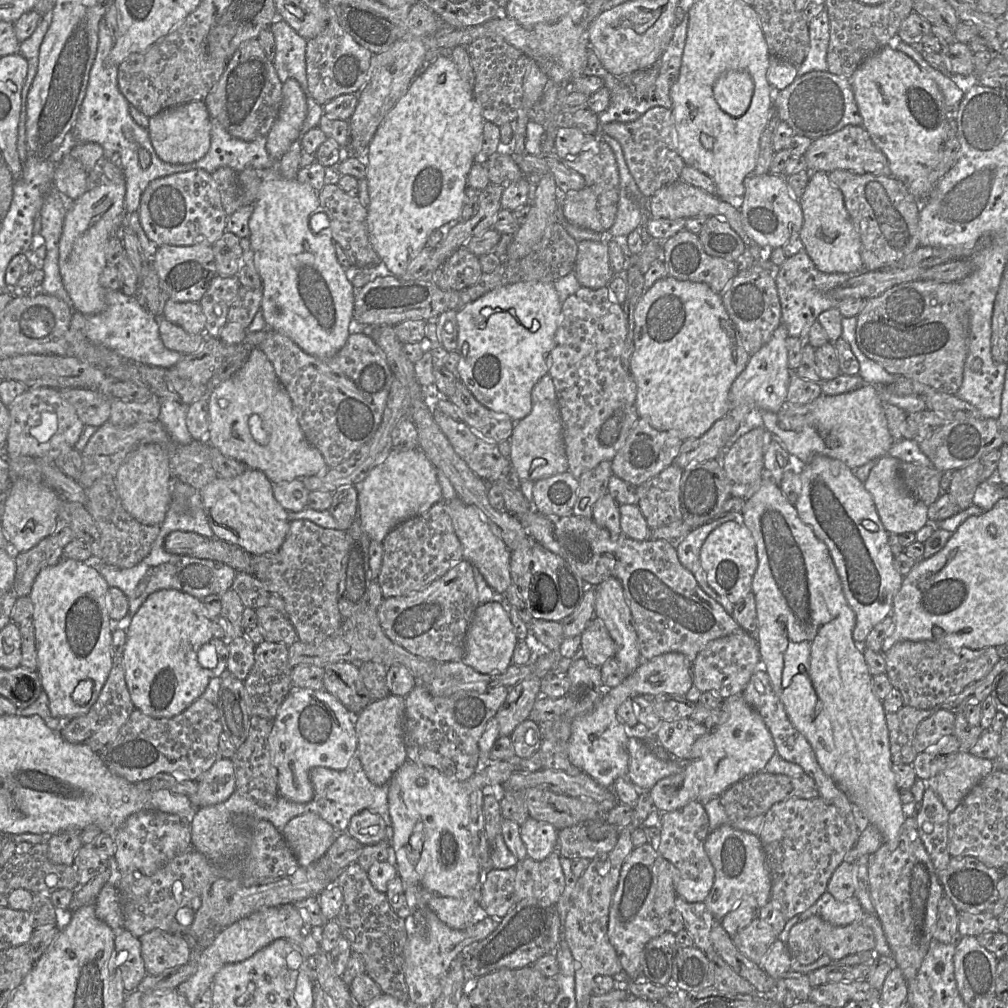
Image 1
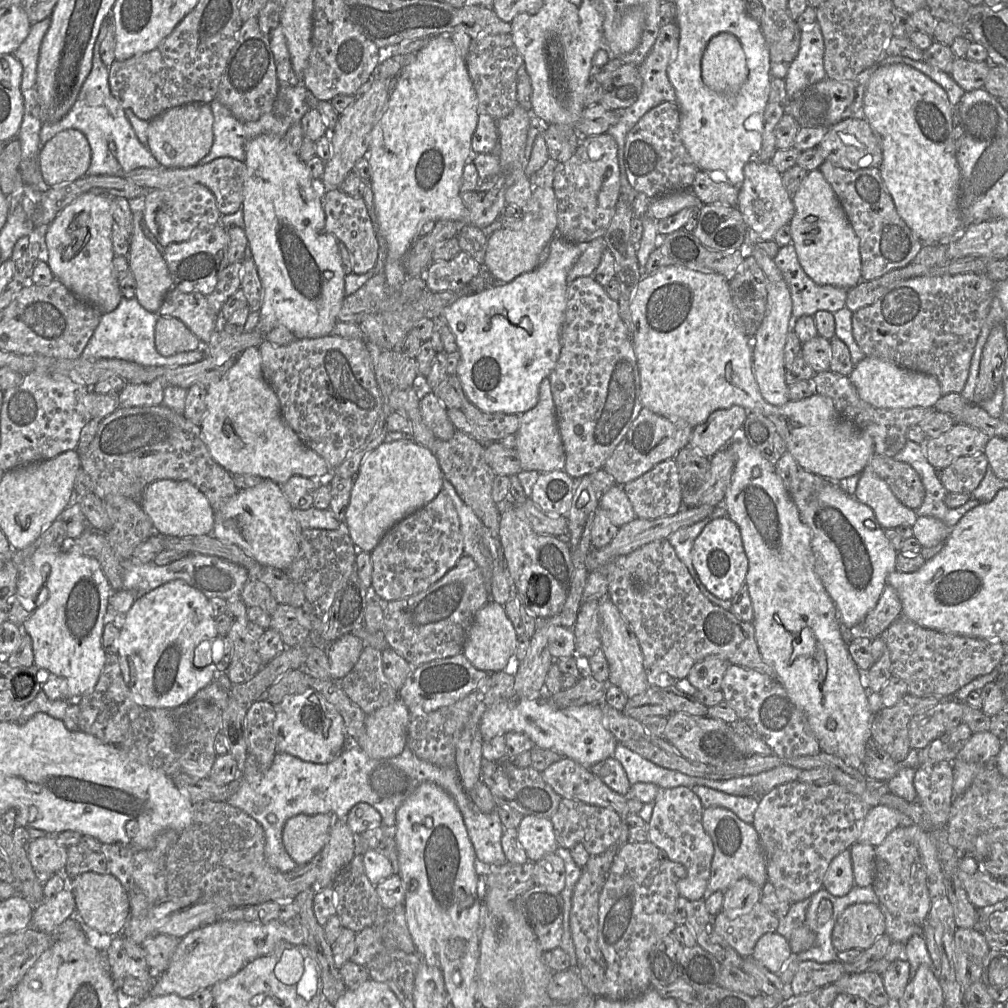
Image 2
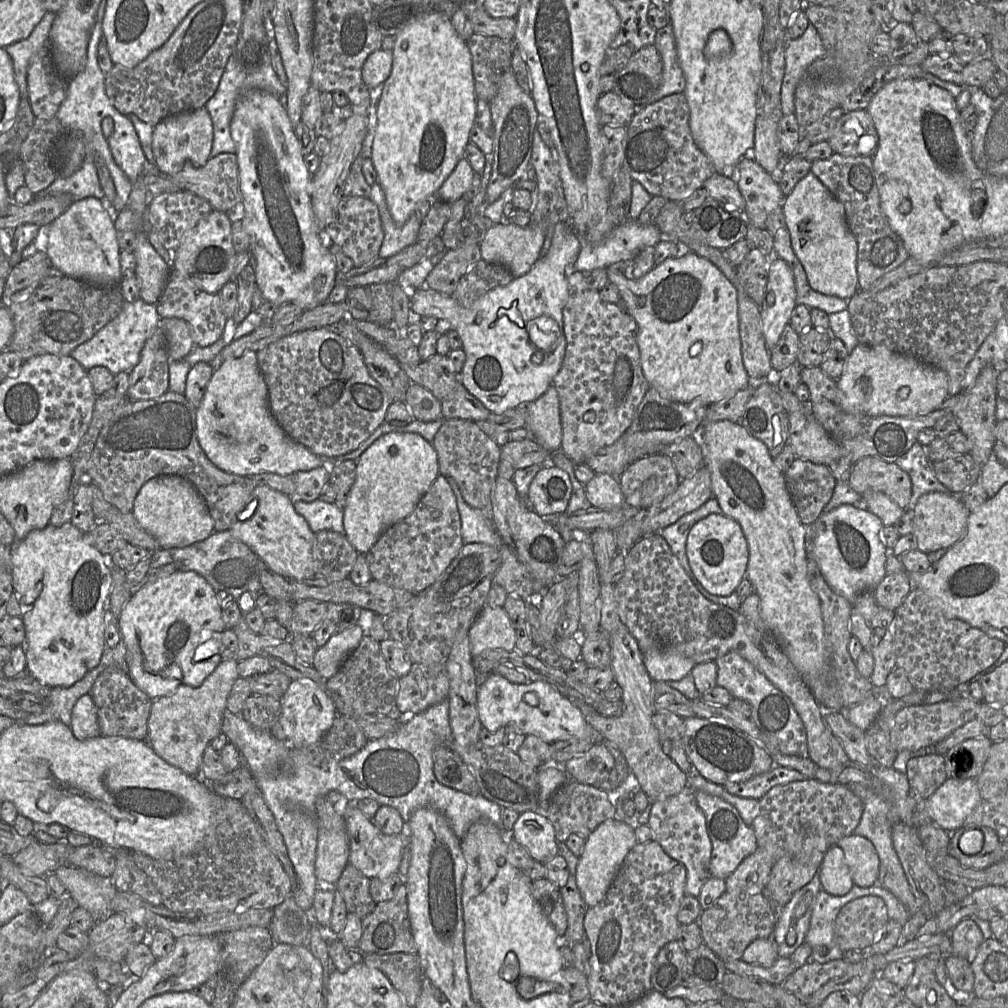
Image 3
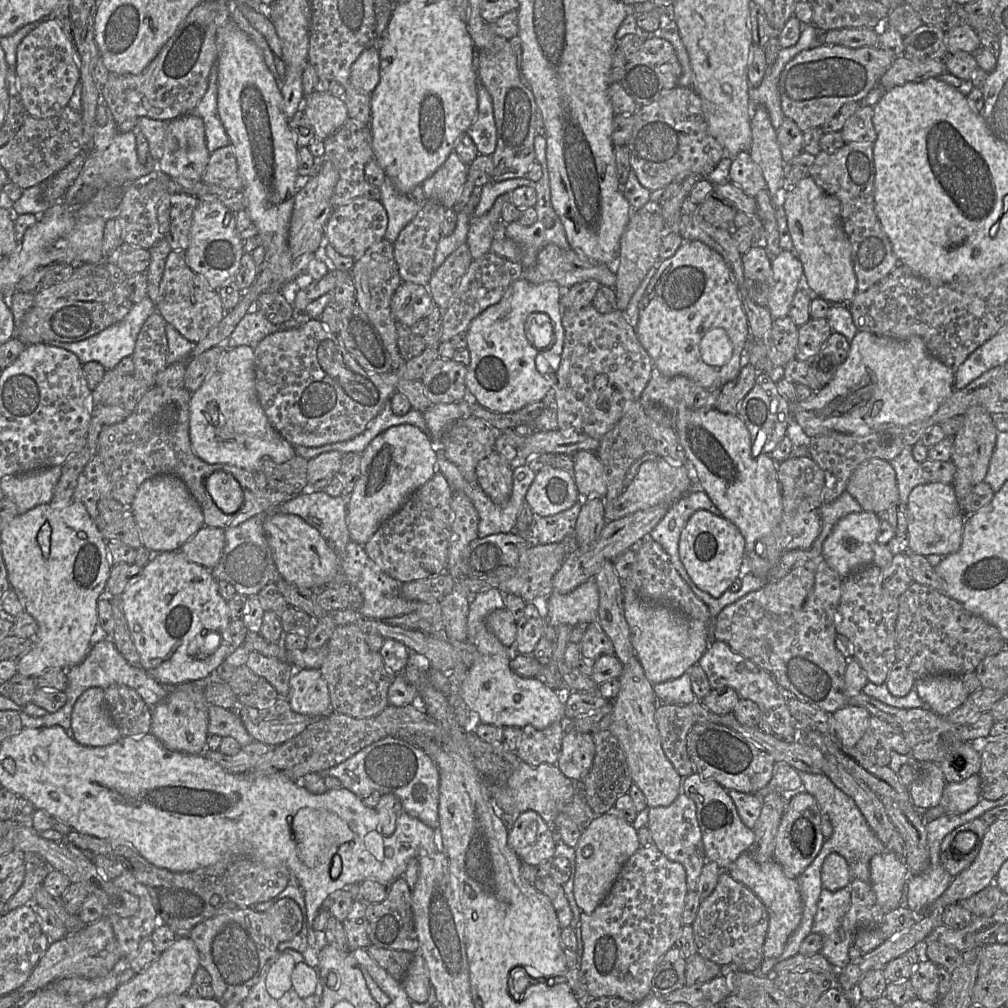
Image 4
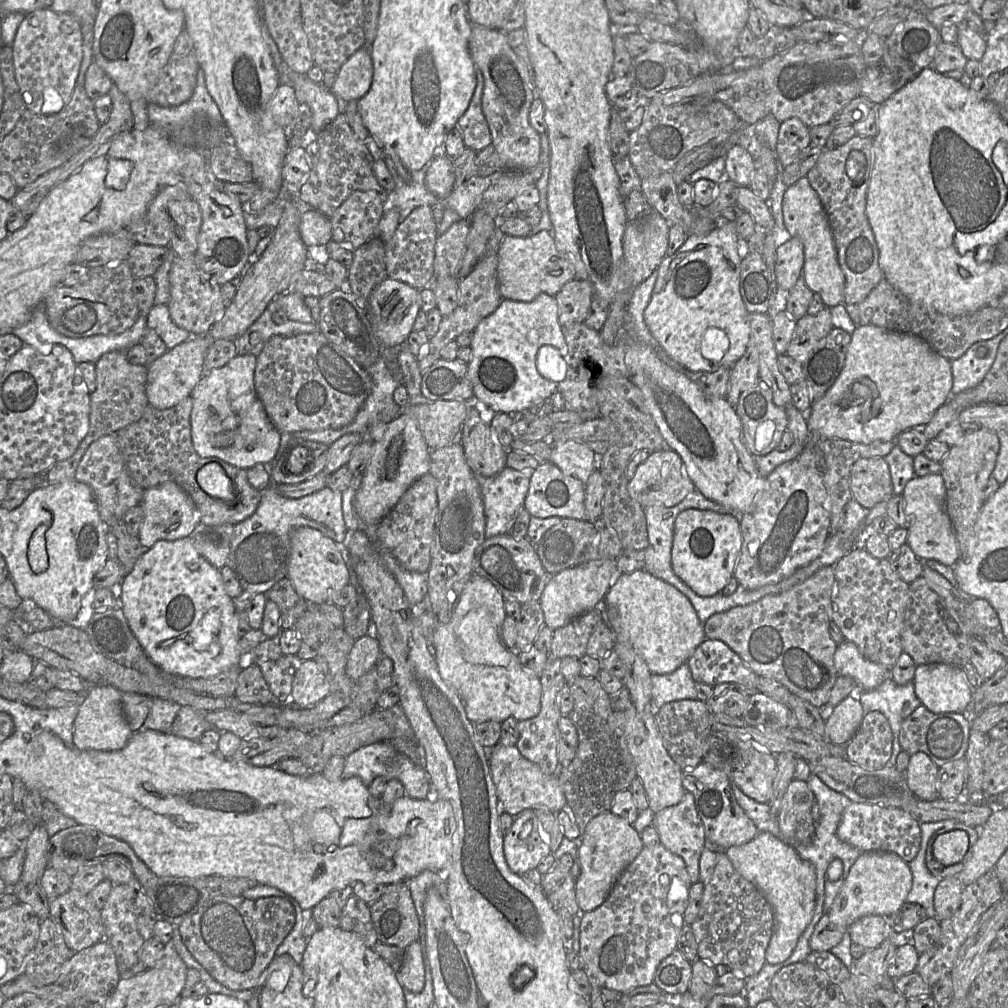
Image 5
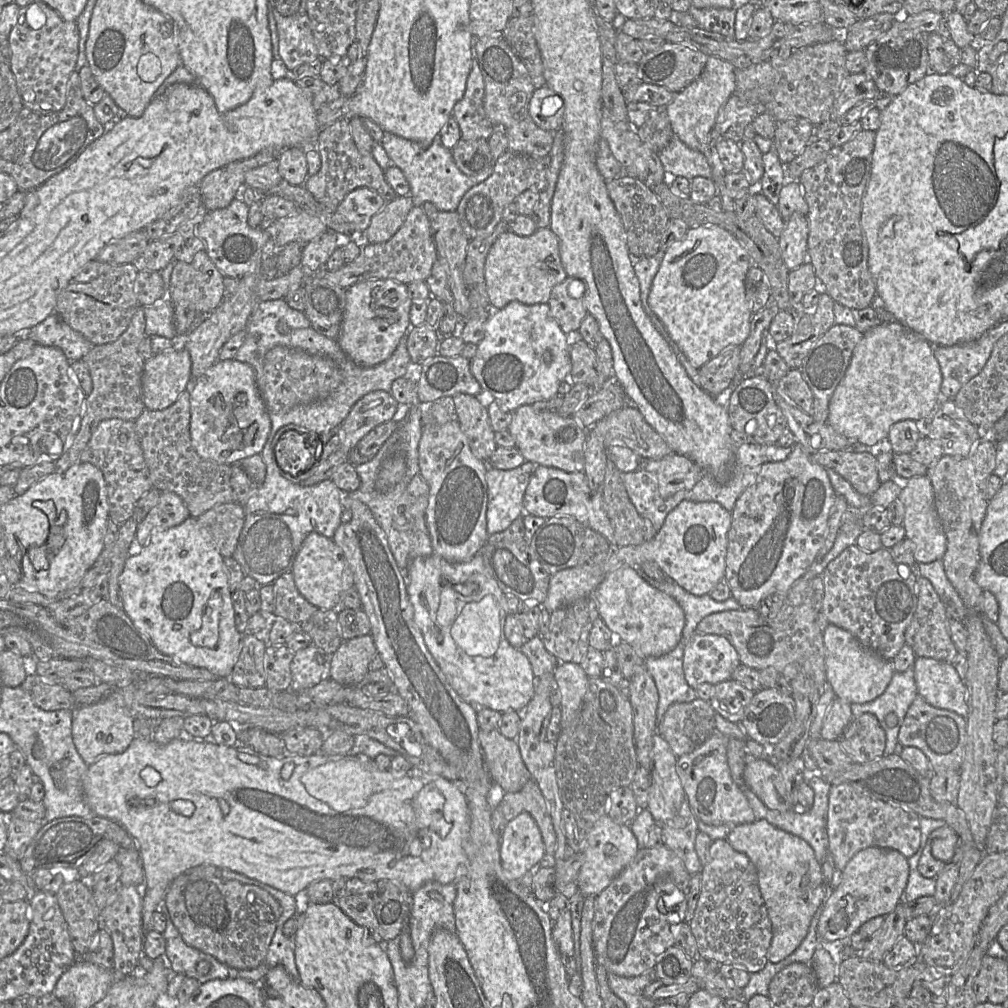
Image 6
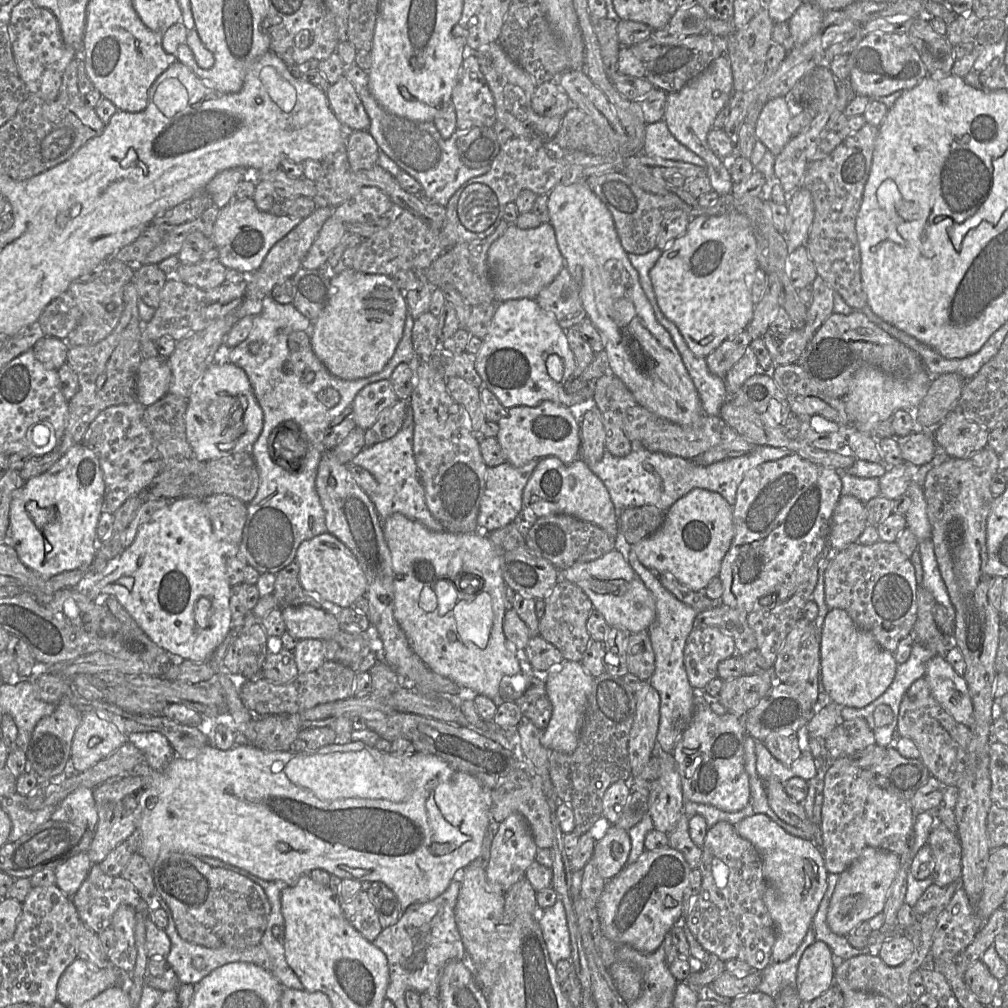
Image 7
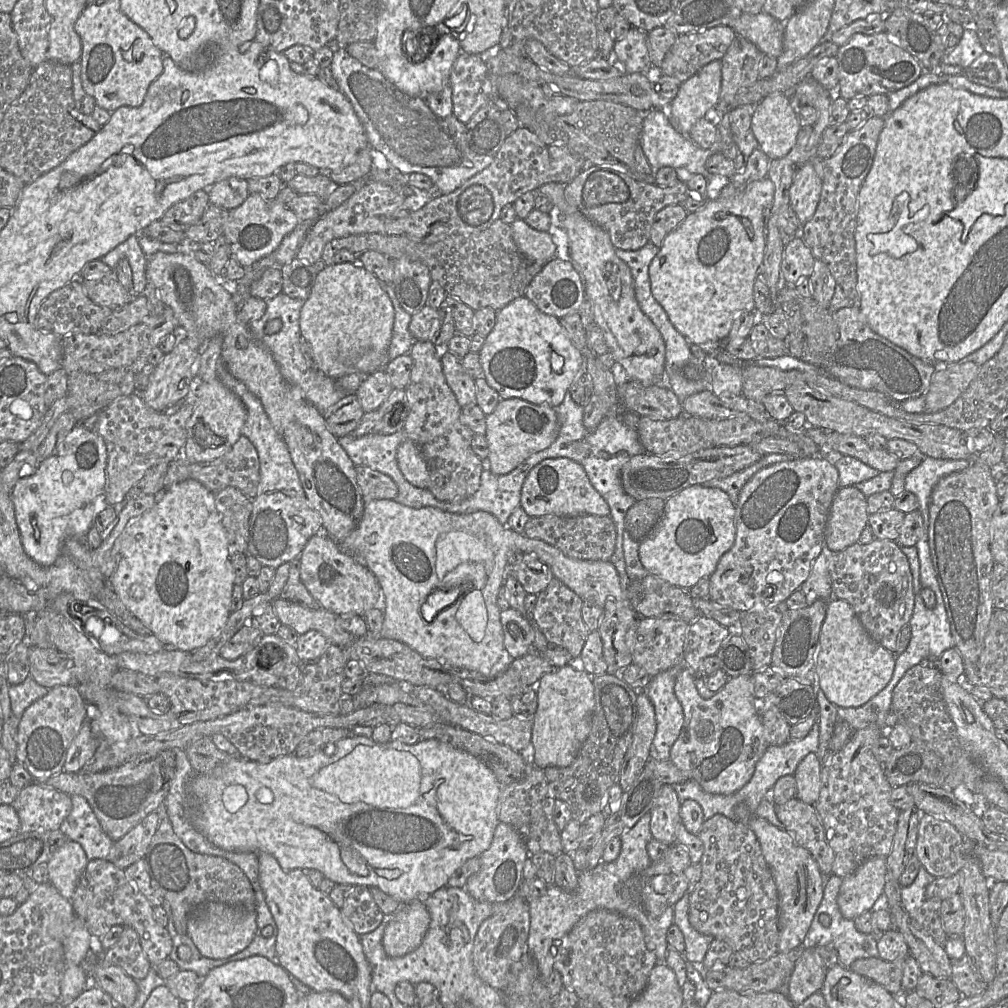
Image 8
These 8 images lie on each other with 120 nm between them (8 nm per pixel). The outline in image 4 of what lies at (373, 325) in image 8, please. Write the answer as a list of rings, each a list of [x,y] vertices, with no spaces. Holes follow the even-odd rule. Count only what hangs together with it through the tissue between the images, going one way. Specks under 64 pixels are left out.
[[[402,282],[392,296],[391,312],[396,322],[411,327],[425,318],[433,305],[435,304],[427,286]]]

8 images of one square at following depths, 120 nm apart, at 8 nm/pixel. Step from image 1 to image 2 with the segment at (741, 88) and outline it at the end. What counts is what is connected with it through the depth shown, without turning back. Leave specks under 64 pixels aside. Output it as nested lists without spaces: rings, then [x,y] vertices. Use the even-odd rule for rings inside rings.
[[[721,32],[711,38],[702,57],[702,79],[718,93],[735,95],[748,78],[745,53],[733,34]]]

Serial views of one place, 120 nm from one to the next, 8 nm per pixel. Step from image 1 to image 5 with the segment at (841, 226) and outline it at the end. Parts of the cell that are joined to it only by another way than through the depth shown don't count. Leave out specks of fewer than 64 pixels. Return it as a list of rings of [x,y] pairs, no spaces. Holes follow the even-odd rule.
[[[806,176],[786,189],[782,212],[784,225],[791,237],[799,238],[804,245],[803,277],[806,285],[813,293],[820,295],[826,307],[843,304],[845,276],[838,262],[829,220],[817,192]]]

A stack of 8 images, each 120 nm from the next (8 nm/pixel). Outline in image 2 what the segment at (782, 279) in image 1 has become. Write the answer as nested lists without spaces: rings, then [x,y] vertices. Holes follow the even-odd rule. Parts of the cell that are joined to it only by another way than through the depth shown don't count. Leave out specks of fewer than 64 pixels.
[[[793,243],[781,247],[774,261],[781,271],[792,299],[789,331],[801,316],[824,310],[835,313],[846,307],[848,289],[816,284],[801,267]]]

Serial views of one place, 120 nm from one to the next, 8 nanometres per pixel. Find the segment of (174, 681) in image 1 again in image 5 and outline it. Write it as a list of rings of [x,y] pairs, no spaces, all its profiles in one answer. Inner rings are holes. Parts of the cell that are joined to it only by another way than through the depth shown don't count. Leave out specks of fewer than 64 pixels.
[[[191,536],[174,541],[158,540],[128,571],[121,584],[120,602],[128,625],[147,657],[165,674],[175,677],[208,678],[239,666],[237,618],[233,599],[226,593],[220,570],[195,549]]]

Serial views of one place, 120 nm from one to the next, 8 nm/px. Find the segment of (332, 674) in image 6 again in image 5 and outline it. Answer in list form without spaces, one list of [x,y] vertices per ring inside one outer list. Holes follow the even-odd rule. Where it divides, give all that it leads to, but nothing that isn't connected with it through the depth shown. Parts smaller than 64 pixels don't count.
[[[373,631],[355,640],[348,655],[346,674],[356,680],[375,667],[380,655],[380,645]]]

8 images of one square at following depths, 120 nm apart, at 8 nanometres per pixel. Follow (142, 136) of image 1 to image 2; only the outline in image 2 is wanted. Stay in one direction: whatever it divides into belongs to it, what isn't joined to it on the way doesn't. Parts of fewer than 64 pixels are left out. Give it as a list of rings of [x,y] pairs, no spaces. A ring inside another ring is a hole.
[[[101,42],[100,44],[94,44],[92,68],[80,89],[74,105],[59,121],[47,121],[42,124],[40,150],[57,133],[67,129],[76,129],[85,135],[91,149],[91,164],[85,176],[122,177],[123,173],[128,173],[138,168],[160,167],[149,149],[138,140],[124,109],[111,94],[108,81],[109,68],[101,60],[100,45]],[[109,142],[115,144],[115,155],[108,148]]]

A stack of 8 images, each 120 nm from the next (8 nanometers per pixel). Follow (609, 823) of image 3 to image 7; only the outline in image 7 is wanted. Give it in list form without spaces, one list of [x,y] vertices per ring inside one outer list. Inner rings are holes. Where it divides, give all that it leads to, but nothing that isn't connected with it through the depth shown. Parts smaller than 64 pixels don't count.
[[[610,826],[604,837],[595,841],[590,859],[600,876],[607,882],[619,874],[627,865],[631,850],[631,839],[626,830]]]

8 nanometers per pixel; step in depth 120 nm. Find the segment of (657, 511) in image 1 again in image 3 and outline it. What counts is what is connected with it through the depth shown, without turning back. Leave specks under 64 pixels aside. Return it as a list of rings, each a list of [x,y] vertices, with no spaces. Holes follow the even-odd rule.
[[[653,454],[636,460],[619,477],[625,504],[631,508],[647,509],[673,493],[680,483],[672,461],[663,454]],[[655,478],[656,488],[649,494],[641,493],[644,481]]]

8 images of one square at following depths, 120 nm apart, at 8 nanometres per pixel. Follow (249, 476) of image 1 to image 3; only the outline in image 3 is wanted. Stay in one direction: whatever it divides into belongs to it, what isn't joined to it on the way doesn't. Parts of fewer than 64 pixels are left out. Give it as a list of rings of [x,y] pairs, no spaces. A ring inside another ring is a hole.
[[[266,485],[256,486],[252,494],[258,501],[256,509],[249,518],[236,520],[228,529],[230,533],[245,543],[271,570],[287,580],[314,578],[315,533],[307,521],[295,511],[290,496]]]

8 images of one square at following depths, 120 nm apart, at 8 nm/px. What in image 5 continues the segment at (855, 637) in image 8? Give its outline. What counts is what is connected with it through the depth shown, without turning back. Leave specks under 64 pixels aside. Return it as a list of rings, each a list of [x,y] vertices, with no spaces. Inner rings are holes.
[[[844,640],[837,645],[834,664],[839,676],[851,677],[859,686],[859,691],[869,691],[878,687],[886,678],[889,677],[889,671],[881,665],[867,660],[859,651],[857,646]]]

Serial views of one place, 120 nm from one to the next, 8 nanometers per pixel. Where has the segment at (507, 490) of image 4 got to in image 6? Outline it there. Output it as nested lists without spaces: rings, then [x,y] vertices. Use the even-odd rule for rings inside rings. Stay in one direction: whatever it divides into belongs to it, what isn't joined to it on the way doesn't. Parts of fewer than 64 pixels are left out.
[[[456,394],[452,400],[457,421],[467,437],[473,455],[487,462],[497,448],[487,408],[476,396],[468,394]]]

